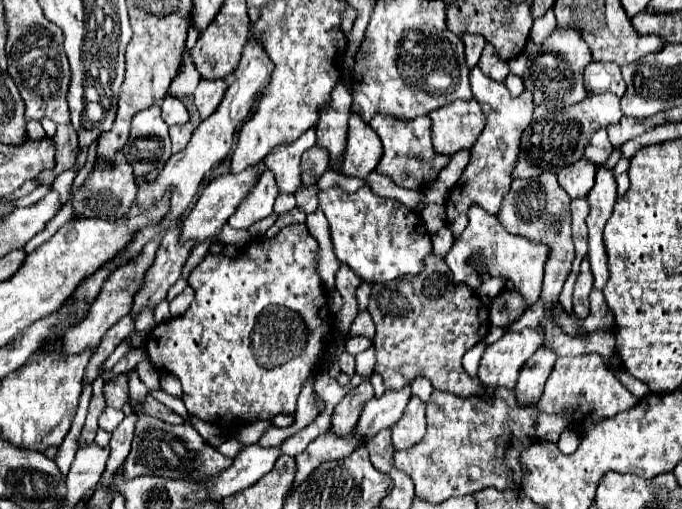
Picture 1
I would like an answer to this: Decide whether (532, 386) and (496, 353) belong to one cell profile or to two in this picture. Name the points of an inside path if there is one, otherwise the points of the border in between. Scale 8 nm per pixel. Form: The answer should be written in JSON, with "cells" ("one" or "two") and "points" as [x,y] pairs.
{"cells":"two","points":[[514,390],[520,369],[542,347]]}

